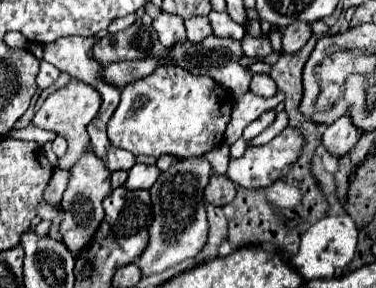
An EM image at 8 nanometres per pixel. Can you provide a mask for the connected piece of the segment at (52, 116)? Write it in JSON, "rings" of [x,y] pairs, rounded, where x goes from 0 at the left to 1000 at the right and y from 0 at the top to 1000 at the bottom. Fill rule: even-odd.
{"rings":[[[189,274],[168,309],[146,316],[141,330],[130,330],[120,344],[120,358],[109,365],[109,378],[93,392],[82,434],[125,448],[125,455],[146,455],[152,469],[173,476],[178,497],[184,497],[184,517],[178,517],[173,545],[162,545],[162,559],[152,559],[157,587],[194,580],[205,566],[205,552],[231,531],[231,510],[237,510],[231,434],[242,427],[242,413],[253,413],[253,399],[263,392],[263,372],[269,372],[263,316],[253,316],[253,302],[242,302],[242,295],[221,288],[221,281]]]}

